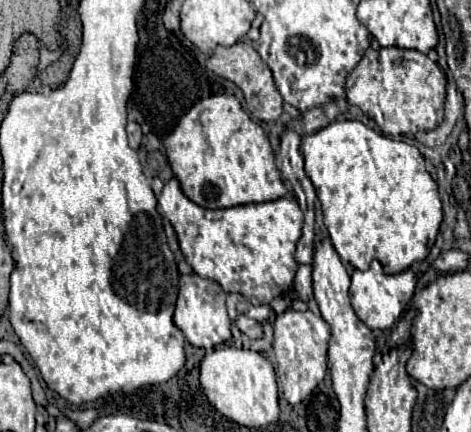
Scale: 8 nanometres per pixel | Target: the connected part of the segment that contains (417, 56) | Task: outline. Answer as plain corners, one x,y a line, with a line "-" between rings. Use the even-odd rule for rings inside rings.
368,47
344,85
346,101
360,107
388,137
432,131
444,119
446,75
428,55
400,47

